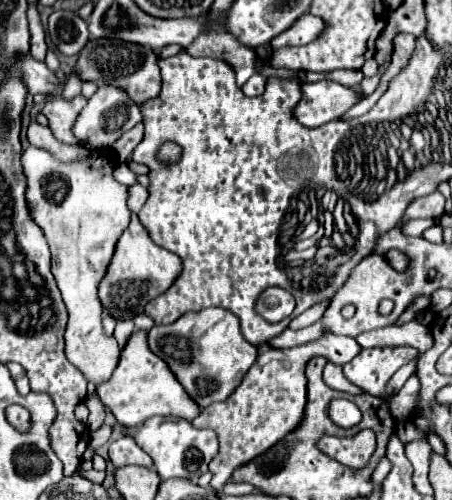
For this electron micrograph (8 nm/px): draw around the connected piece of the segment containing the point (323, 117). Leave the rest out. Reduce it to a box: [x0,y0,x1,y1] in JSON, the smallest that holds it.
[294,81,362,129]

